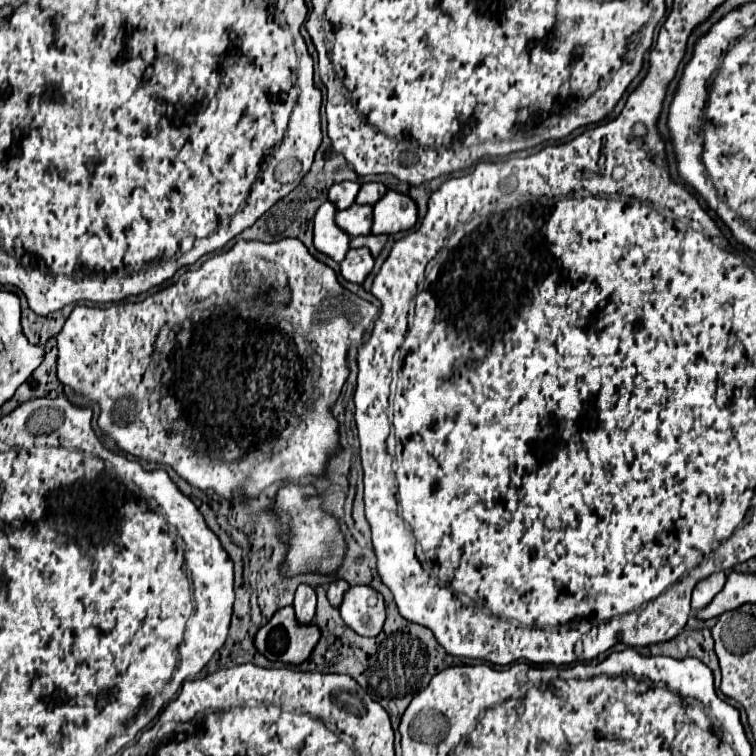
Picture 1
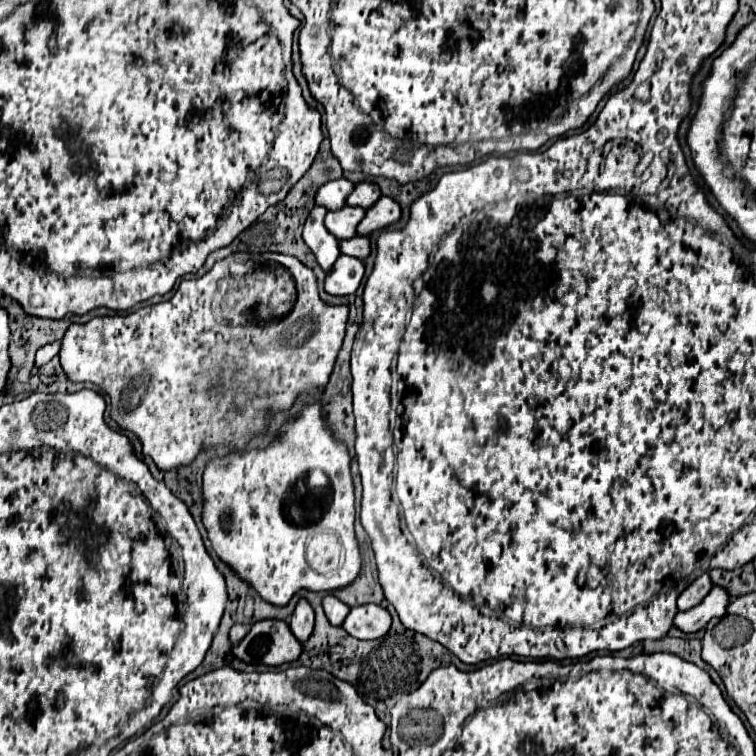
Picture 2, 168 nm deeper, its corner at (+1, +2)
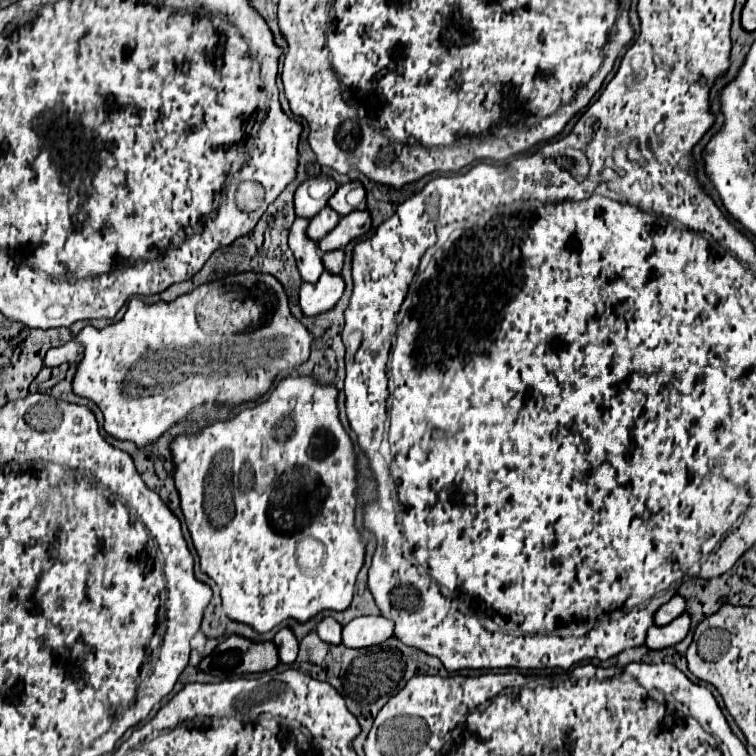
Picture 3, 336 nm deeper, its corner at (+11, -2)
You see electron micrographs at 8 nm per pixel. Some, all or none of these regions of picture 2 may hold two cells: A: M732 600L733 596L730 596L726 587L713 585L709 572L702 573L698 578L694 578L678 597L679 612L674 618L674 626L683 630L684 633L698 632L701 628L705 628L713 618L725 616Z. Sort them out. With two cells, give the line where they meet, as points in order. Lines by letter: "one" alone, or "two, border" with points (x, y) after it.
A: two, border (713, 585), (697, 604), (679, 611)

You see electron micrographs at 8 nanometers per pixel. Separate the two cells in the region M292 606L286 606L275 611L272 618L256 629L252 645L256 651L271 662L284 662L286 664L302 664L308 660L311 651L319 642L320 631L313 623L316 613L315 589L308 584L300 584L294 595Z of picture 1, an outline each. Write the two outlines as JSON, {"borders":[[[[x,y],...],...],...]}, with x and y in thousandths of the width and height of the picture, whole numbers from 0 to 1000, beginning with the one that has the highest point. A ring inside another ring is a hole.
{"borders":[[[[397,772],[393,776],[388,795],[392,821],[399,828],[413,825],[418,811],[418,784],[417,779],[407,772]]],[[[378,802],[339,832],[332,852],[358,876],[394,880],[407,873],[422,844],[417,824],[399,828],[392,821],[388,802]]]]}

